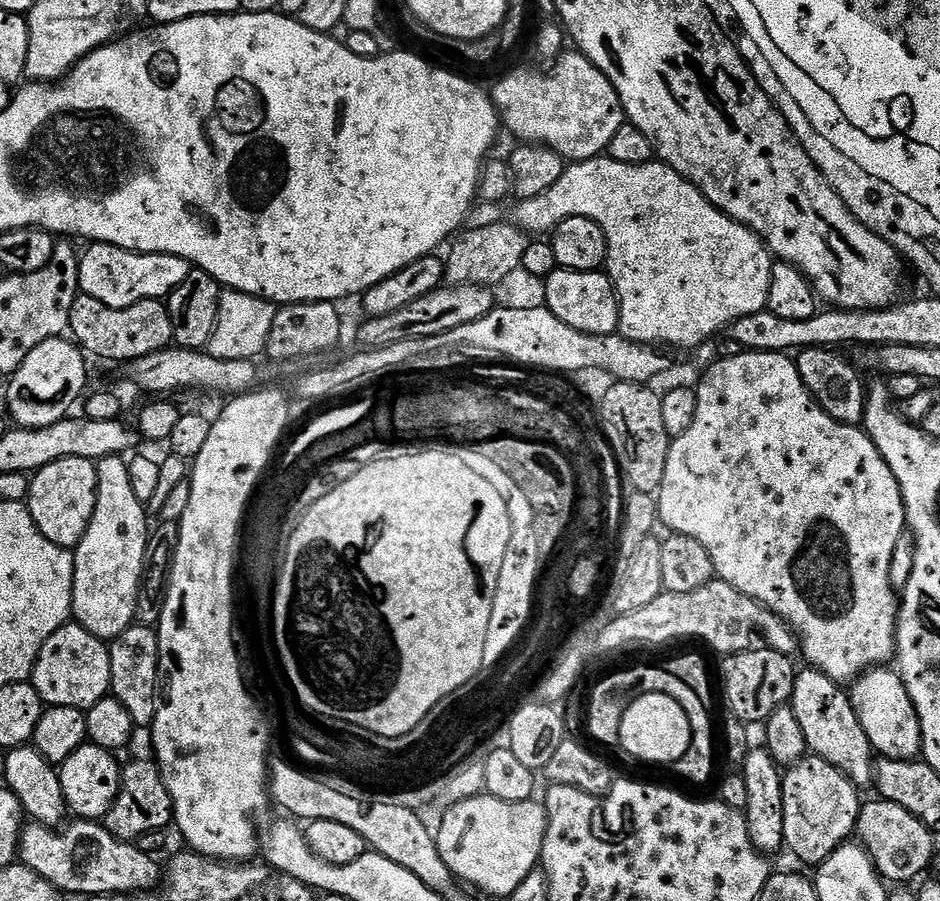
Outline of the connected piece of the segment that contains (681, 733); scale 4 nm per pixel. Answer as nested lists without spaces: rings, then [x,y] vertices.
[[[646,694],[637,700],[631,701],[624,712],[624,717],[618,720],[618,736],[620,732],[620,744],[636,760],[645,760],[648,764],[672,764],[675,765],[690,750],[694,743],[692,737],[692,720],[688,712],[683,708],[684,704],[679,700],[670,698],[666,694]]]

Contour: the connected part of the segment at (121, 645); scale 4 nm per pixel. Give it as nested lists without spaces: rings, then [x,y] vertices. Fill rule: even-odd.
[[[133,623],[122,635],[111,641],[108,653],[110,654],[110,689],[122,706],[130,714],[133,725],[137,729],[147,729],[156,717],[158,703],[158,685],[160,675],[160,637],[156,628],[147,628],[144,624]]]

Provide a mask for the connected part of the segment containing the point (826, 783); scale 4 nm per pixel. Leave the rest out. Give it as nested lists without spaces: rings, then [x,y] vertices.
[[[807,755],[783,773],[784,843],[804,864],[819,866],[855,833],[862,799],[857,785],[821,756]]]

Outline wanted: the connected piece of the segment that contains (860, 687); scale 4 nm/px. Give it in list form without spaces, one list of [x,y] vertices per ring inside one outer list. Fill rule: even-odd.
[[[877,666],[861,675],[851,685],[852,705],[856,708],[858,722],[866,730],[873,749],[885,760],[914,760],[921,755],[924,738],[914,702],[902,682],[899,671]]]

